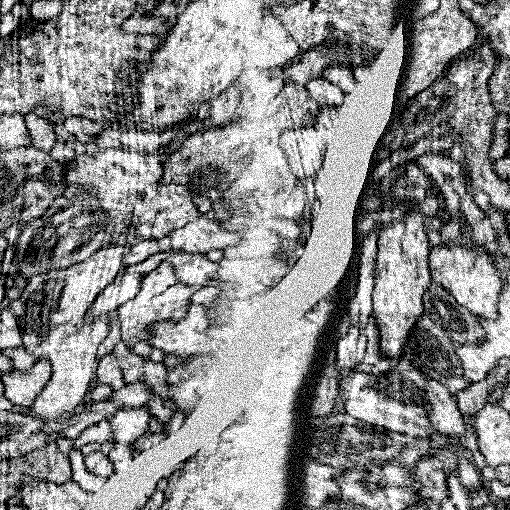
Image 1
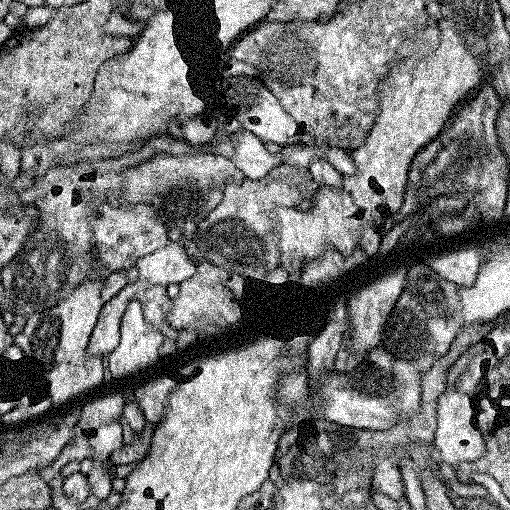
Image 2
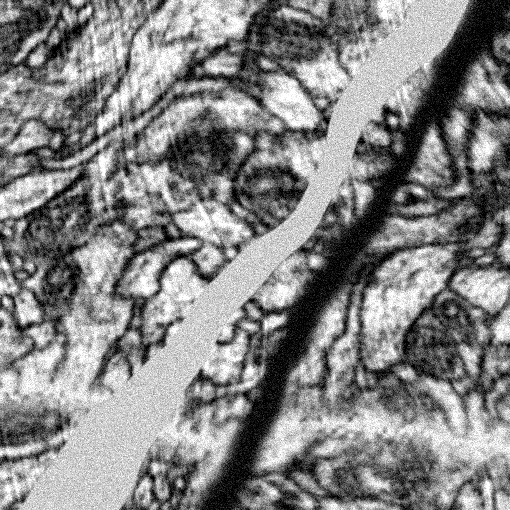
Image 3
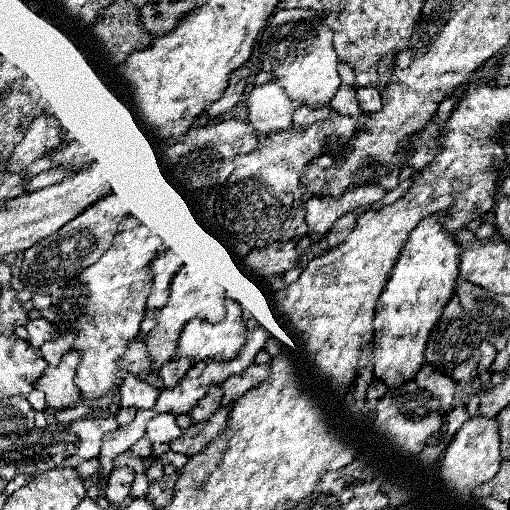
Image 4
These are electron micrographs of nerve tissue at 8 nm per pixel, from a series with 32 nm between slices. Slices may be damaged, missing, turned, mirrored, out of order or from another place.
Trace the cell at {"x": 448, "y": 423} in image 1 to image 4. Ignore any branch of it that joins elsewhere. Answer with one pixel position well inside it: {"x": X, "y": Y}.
{"x": 442, "y": 386}

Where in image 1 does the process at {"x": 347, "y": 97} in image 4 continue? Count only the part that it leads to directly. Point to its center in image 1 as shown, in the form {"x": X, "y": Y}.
{"x": 320, "y": 89}

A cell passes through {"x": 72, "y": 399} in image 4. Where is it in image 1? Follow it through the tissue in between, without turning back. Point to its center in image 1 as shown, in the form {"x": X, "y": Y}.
{"x": 23, "y": 386}

